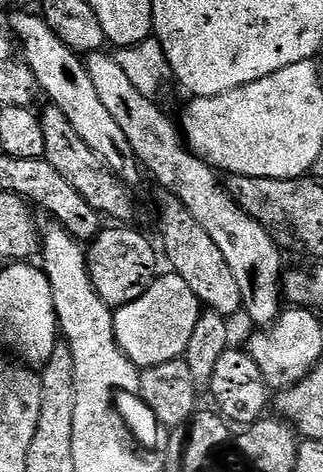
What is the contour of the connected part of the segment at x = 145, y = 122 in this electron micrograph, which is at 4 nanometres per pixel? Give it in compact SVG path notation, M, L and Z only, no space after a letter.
M95 53L84 59L88 77L92 77L92 85L100 101L108 108L108 113L112 113L113 120L128 137L135 157L147 172L150 170L151 177L158 182L157 186L173 193L192 217L204 225L220 253L224 253L224 261L228 261L240 285L242 306L255 323L253 326L258 329L271 327L284 310L284 266L282 251L274 244L275 236L230 196L224 183L218 180L221 179L219 172L190 150L179 124L175 120L173 123L154 104L157 102L151 96L140 93L140 89L132 85L113 54L106 54Z

